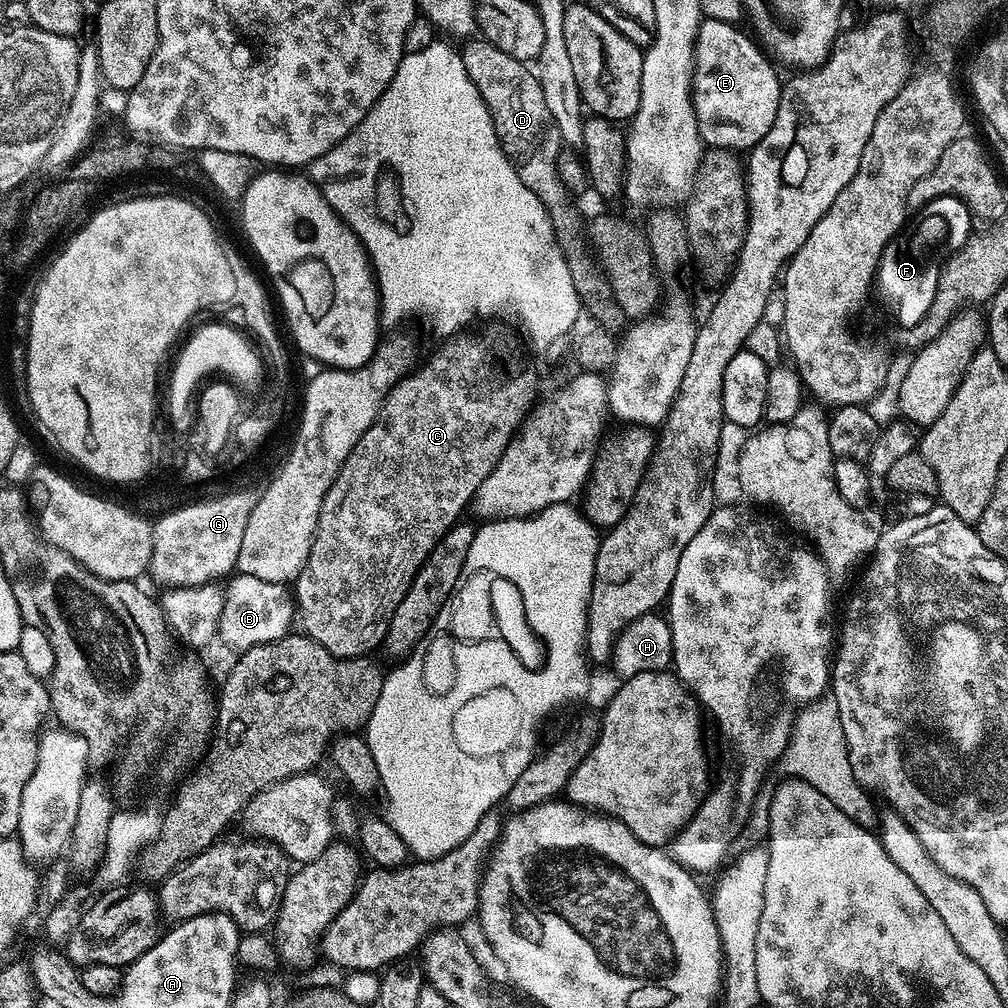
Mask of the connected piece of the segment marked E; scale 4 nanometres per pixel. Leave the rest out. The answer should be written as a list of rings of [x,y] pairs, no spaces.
[[[701,19],[696,35],[696,66],[692,71],[692,105],[700,127],[700,139],[709,149],[731,150],[736,154],[744,154],[758,142],[762,142],[762,138],[770,134],[770,126],[774,126],[782,76],[776,73],[775,66],[760,53],[759,46],[738,29],[736,24]]]

